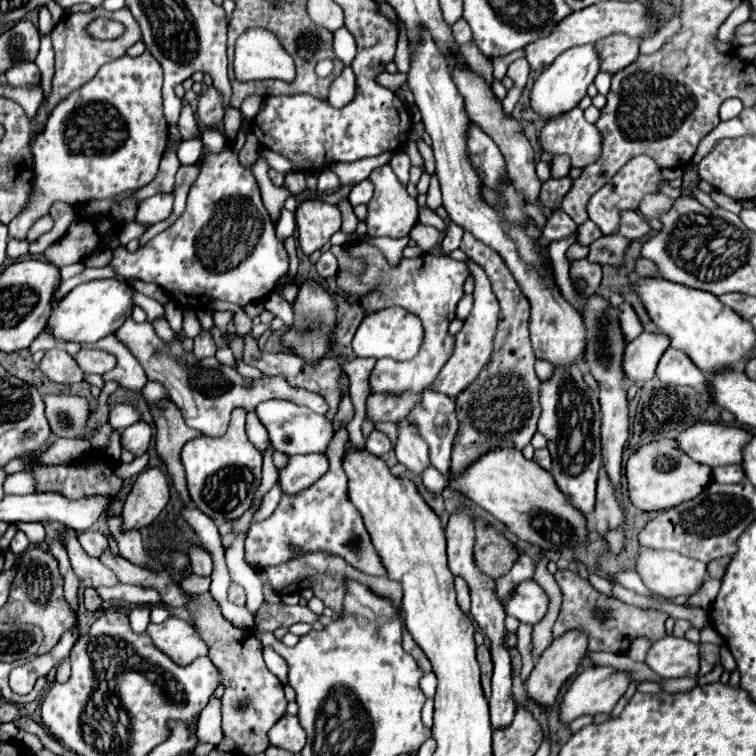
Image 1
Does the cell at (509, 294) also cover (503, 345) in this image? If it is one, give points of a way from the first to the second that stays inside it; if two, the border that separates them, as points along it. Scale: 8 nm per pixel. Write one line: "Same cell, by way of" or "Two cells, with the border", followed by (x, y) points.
Same cell, by way of (513, 338)

